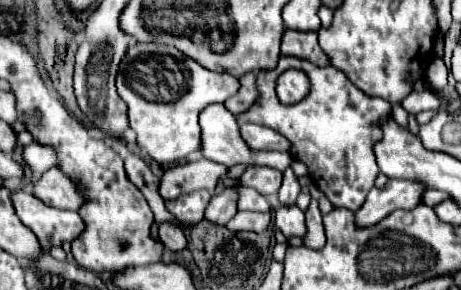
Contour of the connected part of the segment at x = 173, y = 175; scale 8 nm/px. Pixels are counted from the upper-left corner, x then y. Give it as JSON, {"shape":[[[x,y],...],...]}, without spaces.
{"shape":[[[199,159],[191,163],[179,163],[169,167],[161,175],[159,195],[163,201],[177,199],[181,193],[191,193],[195,189],[213,191],[217,187],[217,177],[227,175],[227,167],[209,159]]]}

